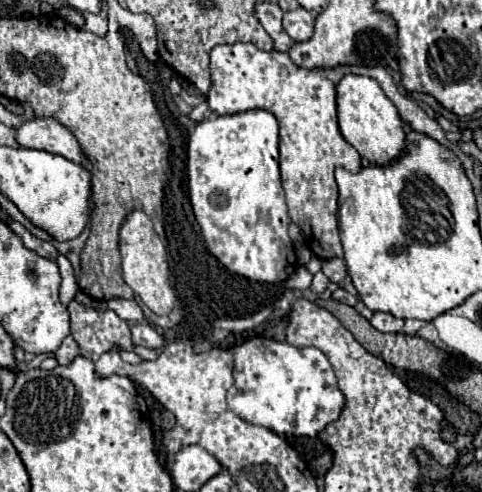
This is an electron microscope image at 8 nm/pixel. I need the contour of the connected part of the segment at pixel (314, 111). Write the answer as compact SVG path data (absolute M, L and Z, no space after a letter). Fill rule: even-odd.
M234 43L216 45L210 51L210 79L212 87L208 91L208 107L218 115L244 113L250 109L270 111L279 123L279 168L282 173L282 187L286 191L286 205L290 219L302 229L308 249L320 259L342 257L342 243L338 235L338 187L334 181L334 169L344 167L356 173L362 167L358 151L342 137L336 117L336 87L326 77L324 69L304 69L298 67L288 53L282 51L262 51L254 43Z

